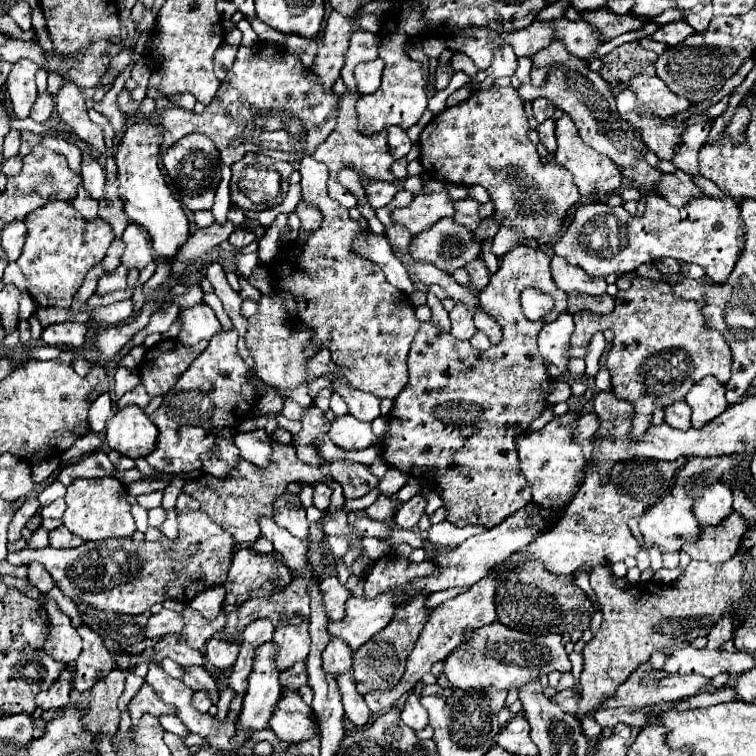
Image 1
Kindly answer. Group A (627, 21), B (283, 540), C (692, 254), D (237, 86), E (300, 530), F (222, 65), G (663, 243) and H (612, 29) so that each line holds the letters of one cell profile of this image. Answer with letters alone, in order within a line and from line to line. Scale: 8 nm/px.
A H
B
C G
D
E
F

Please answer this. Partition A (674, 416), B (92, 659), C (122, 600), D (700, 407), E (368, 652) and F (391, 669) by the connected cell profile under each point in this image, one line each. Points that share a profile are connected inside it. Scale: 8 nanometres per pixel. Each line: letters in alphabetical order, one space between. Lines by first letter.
A
B
C
D
E F

